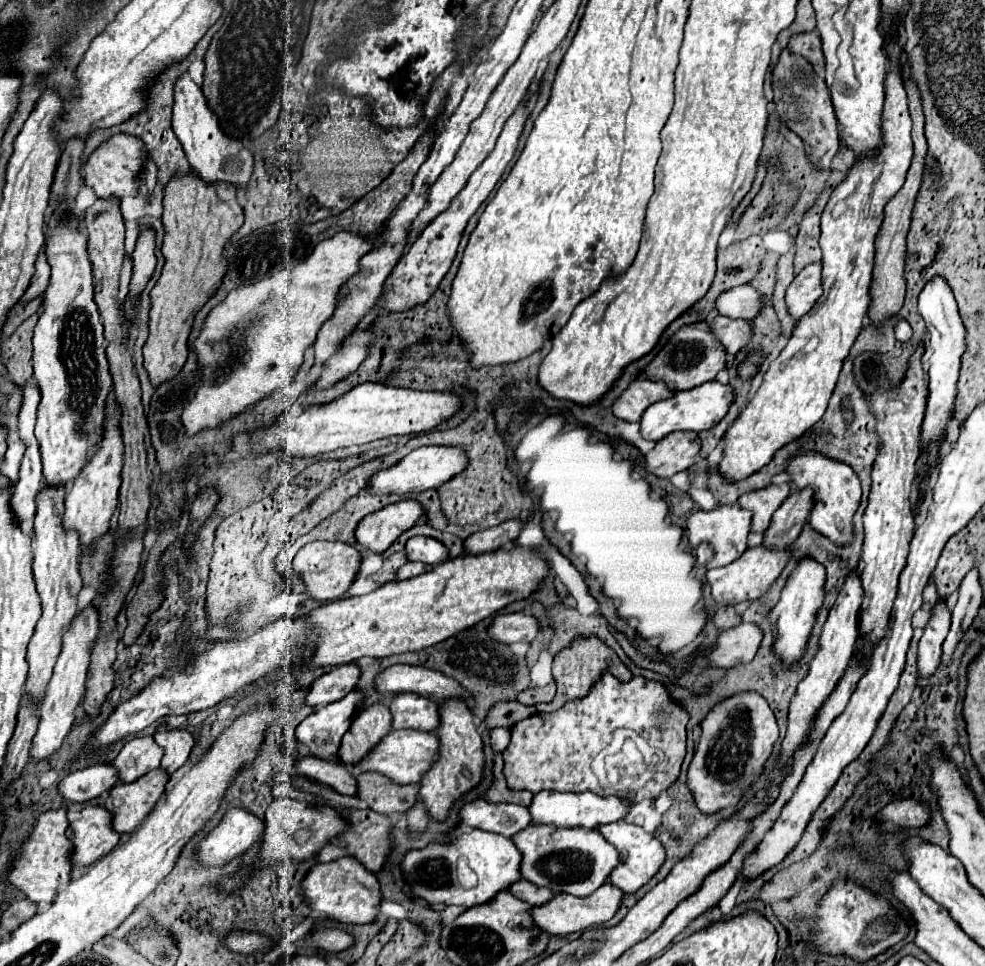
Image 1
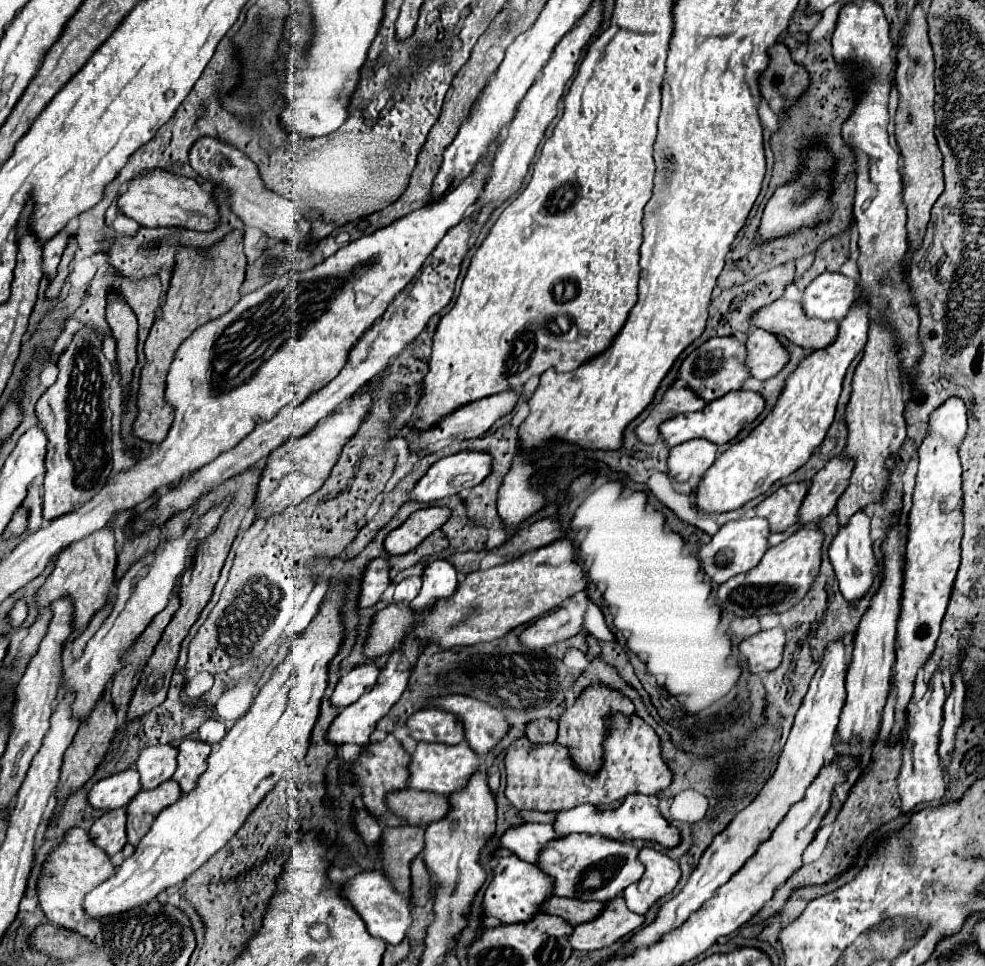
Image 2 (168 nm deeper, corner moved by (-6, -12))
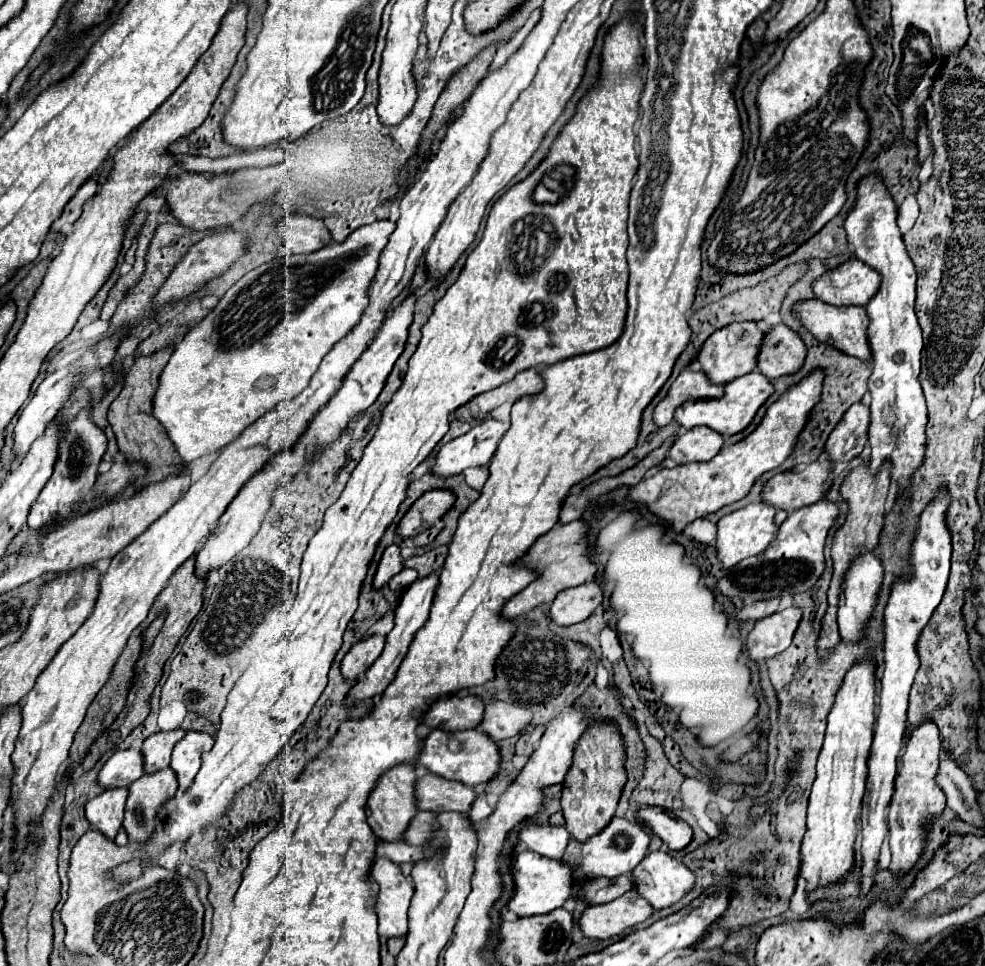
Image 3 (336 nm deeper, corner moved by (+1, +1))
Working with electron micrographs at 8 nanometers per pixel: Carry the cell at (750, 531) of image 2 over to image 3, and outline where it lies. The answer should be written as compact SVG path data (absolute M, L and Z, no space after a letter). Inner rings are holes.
M758 502L758 504L748 504L746 508L740 508L728 516L724 516L718 522L718 558L724 568L736 566L740 560L758 556L768 548L768 544L776 538L778 526L774 524L774 514L776 510L770 504Z

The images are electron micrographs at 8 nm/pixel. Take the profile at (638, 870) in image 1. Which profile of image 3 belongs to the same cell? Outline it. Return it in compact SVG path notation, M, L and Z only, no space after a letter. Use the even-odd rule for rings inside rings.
M664 850L650 852L632 876L636 892L656 910L674 906L694 888L694 874Z

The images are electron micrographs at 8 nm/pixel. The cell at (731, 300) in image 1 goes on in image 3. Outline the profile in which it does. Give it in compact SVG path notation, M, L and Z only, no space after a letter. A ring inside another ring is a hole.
M806 300L794 306L794 314L802 318L804 326L824 344L830 344L838 350L842 350L848 356L860 358L862 362L872 362L872 350L868 348L868 338L866 338L866 328L868 328L868 316L866 310L860 306L848 306L848 308L838 308L830 306L822 300Z

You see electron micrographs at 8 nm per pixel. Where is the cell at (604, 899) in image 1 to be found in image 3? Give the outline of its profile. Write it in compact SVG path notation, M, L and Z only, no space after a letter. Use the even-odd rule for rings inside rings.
M626 892L618 900L588 908L580 918L580 930L588 938L608 940L650 918L654 908L636 892Z

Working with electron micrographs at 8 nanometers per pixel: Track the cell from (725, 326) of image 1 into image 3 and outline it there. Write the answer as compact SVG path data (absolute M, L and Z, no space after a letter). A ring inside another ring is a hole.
M774 326L772 332L762 342L758 354L758 370L770 380L796 374L804 366L806 344L802 338L788 326Z

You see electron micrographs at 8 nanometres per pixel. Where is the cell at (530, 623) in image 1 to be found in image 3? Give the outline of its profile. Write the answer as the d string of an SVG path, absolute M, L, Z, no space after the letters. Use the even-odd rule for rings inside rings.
M596 580L568 588L560 592L550 604L550 618L558 626L578 624L602 604L602 598L602 588Z

